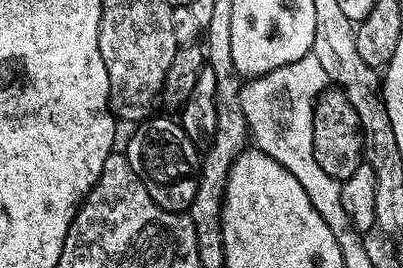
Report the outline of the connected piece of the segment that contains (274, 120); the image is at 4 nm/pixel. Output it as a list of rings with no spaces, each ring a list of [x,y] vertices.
[[[311,54],[290,62],[290,66],[278,66],[270,74],[251,77],[241,87],[240,101],[242,114],[246,114],[248,135],[251,143],[259,152],[265,152],[274,162],[286,166],[299,185],[306,192],[306,198],[322,214],[322,218],[331,221],[332,208],[339,205],[339,191],[334,190],[334,181],[314,158],[314,106],[323,88],[329,87],[330,81],[326,70],[318,63],[318,58]]]

